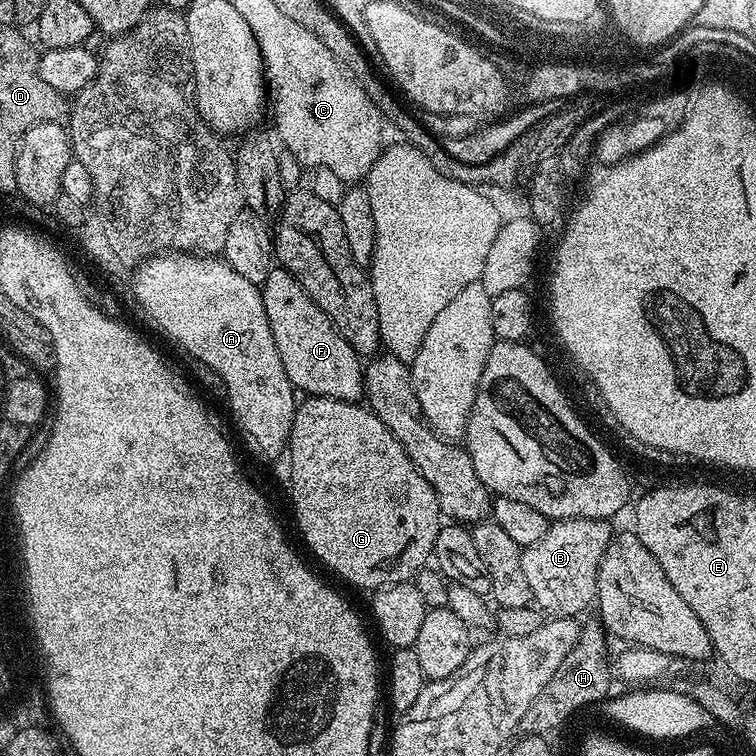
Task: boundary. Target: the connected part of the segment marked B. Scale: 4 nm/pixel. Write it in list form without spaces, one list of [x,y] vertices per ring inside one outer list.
[[[557,520],[549,523],[542,542],[523,549],[522,571],[541,609],[549,608],[556,618],[576,618],[593,607],[600,563],[614,535],[612,526],[606,520]]]

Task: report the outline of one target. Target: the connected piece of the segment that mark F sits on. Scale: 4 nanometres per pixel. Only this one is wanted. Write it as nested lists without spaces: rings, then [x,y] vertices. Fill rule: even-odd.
[[[273,267],[272,273],[260,288],[262,306],[266,306],[266,322],[270,322],[270,334],[274,334],[274,346],[278,346],[278,358],[282,358],[282,366],[286,370],[286,378],[290,378],[293,389],[308,396],[329,396],[339,400],[359,401],[364,395],[364,370],[361,357],[342,338],[342,334],[318,310],[318,306],[302,290],[302,286],[285,268]]]

